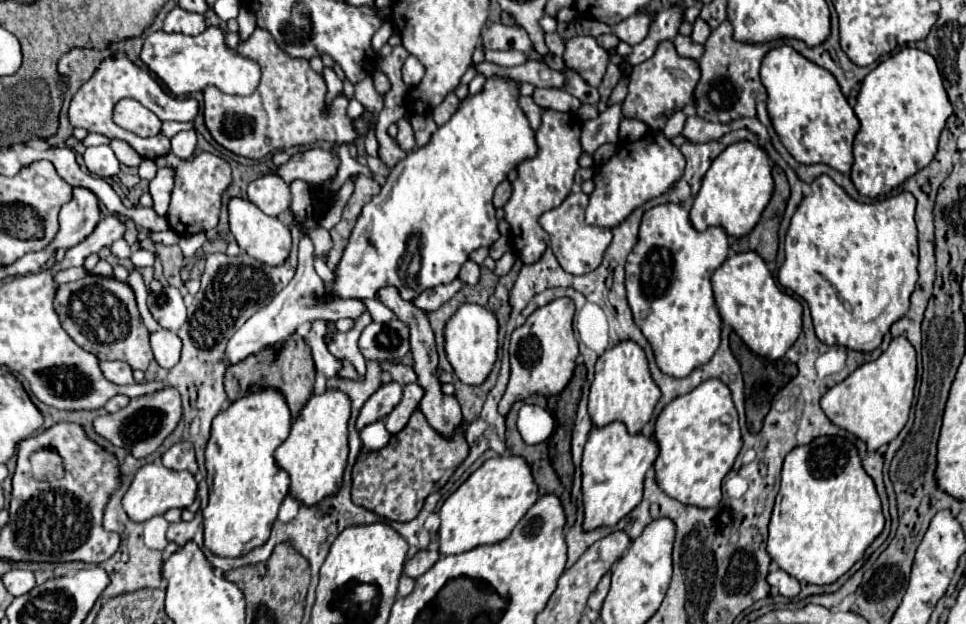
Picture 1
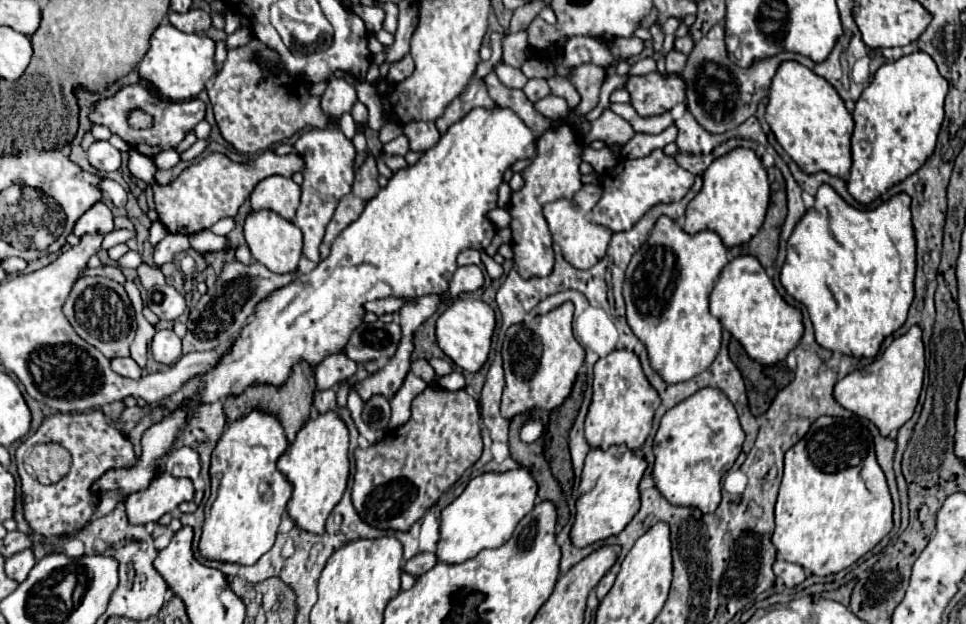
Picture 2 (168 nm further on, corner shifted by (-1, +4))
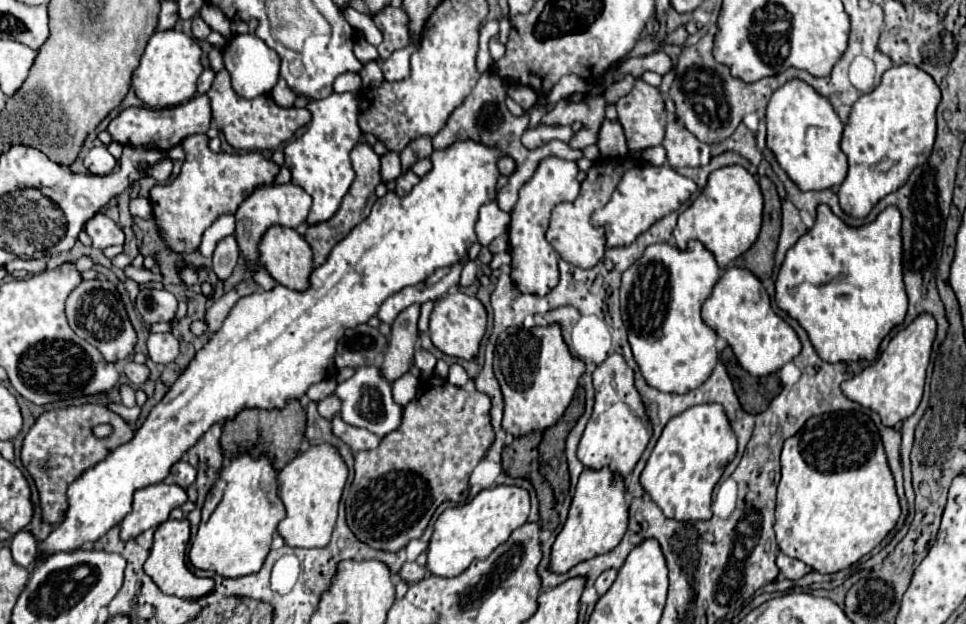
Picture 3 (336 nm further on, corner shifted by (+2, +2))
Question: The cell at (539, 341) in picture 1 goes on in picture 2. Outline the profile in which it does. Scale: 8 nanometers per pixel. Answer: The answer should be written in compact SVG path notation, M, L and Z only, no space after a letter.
M565 301L549 313L535 317L531 323L517 323L507 329L507 339L503 343L503 369L507 379L501 401L503 417L511 419L531 409L551 411L567 399L577 371L585 361L585 349L573 337L571 319L573 303Z

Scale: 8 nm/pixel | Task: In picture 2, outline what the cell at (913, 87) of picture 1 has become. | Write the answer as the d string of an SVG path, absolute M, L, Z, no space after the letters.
M923 51L903 55L897 61L887 61L877 69L853 111L853 167L847 189L859 203L869 205L891 189L891 185L913 175L931 157L945 115L945 95L947 81L937 71L935 61Z

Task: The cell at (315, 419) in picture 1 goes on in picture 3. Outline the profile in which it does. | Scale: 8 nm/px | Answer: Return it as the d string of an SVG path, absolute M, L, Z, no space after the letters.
M308 447L278 473L278 497L286 507L286 517L278 525L278 535L290 547L326 547L338 517L338 503L346 485L348 469L334 447Z

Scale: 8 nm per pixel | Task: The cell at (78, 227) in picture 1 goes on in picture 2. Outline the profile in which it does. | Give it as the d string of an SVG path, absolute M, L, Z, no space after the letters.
M97 201L93 207L89 207L77 219L75 229L73 229L77 237L85 233L109 233L109 231L113 231L113 215L103 201Z

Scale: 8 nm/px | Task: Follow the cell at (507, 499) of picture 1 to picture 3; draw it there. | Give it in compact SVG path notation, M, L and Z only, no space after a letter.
M500 485L494 489L480 491L472 501L464 503L462 507L446 509L436 525L432 539L428 543L428 561L426 569L430 575L438 577L456 577L464 569L470 567L472 559L486 559L498 545L502 545L514 529L528 521L530 513L530 497L520 487Z

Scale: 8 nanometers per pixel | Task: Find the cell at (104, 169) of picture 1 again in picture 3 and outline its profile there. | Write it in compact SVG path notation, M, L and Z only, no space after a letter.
M100 145L100 147L92 147L82 163L92 175L108 175L108 173L112 173L116 159L108 153L108 149L104 145Z

